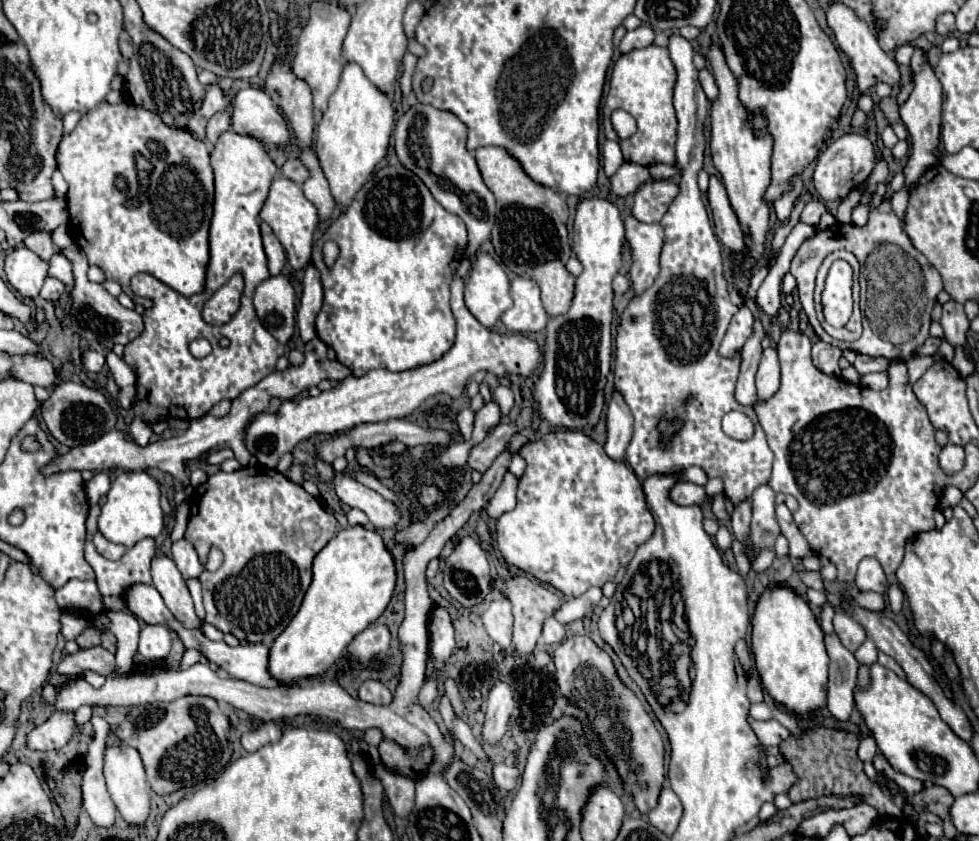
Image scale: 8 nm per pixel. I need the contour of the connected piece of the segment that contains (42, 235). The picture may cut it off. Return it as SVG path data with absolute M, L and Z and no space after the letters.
M34 232L24 240L24 246L30 248L32 252L36 252L44 262L48 262L54 254L54 244L52 238L46 232Z

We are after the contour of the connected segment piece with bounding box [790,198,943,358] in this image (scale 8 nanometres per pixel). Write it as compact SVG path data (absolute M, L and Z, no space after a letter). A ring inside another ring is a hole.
M890 198L882 200L882 204L872 210L870 220L864 228L854 226L854 224L834 224L826 230L818 230L816 236L804 240L804 244L798 248L796 256L792 258L790 274L796 278L800 304L812 324L814 332L818 334L818 338L822 342L838 346L840 350L850 348L860 354L886 356L886 358L898 358L898 356L906 358L912 354L912 350L916 350L916 346L920 346L928 338L930 314L936 304L938 292L943 290L940 274L932 268L932 264L926 260L926 256L920 254L912 246L910 238L904 234L900 218L894 214L894 210L890 206ZM840 248L852 252L858 258L858 262L862 264L862 270L860 270L862 304L860 304L860 308L864 312L864 332L854 342L838 342L838 340L830 338L822 330L822 326L814 314L812 294L814 294L814 278L816 278L818 266L830 252L840 250ZM906 324L908 324L908 328L906 328ZM920 324L922 324L922 336L916 336L916 332L920 330ZM896 336L912 336L912 340L896 344ZM884 340L888 340L888 342L884 342Z

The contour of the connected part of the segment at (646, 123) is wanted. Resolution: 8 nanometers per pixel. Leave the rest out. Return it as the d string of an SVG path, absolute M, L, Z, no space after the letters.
M656 44L632 50L628 54L622 54L612 70L610 78L610 90L602 108L602 122L604 122L604 134L608 140L618 140L610 122L610 114L614 110L626 110L632 114L638 122L638 130L628 140L618 140L622 146L622 154L626 160L632 160L634 164L676 164L676 112L672 106L672 90L676 84L676 70L668 56L666 48L660 48Z

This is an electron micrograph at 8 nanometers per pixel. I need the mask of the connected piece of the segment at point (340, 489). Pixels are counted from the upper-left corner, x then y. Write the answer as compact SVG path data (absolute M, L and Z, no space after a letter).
M336 474L332 480L336 496L348 506L362 510L374 528L392 528L398 524L400 516L392 502L384 500L378 492L366 488L364 484L348 478L344 474Z

